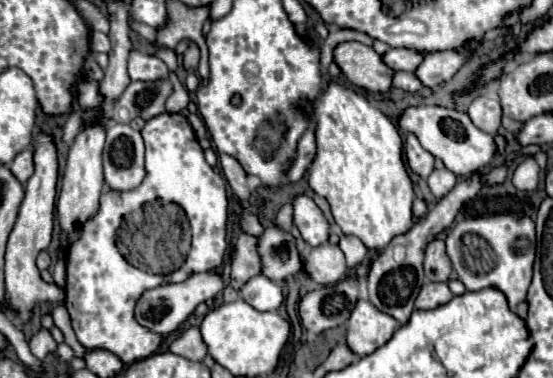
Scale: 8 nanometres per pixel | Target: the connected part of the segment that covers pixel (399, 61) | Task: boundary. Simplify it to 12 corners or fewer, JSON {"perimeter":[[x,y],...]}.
{"perimeter":[[390,48],[382,60],[392,70],[414,72],[422,54]]}

